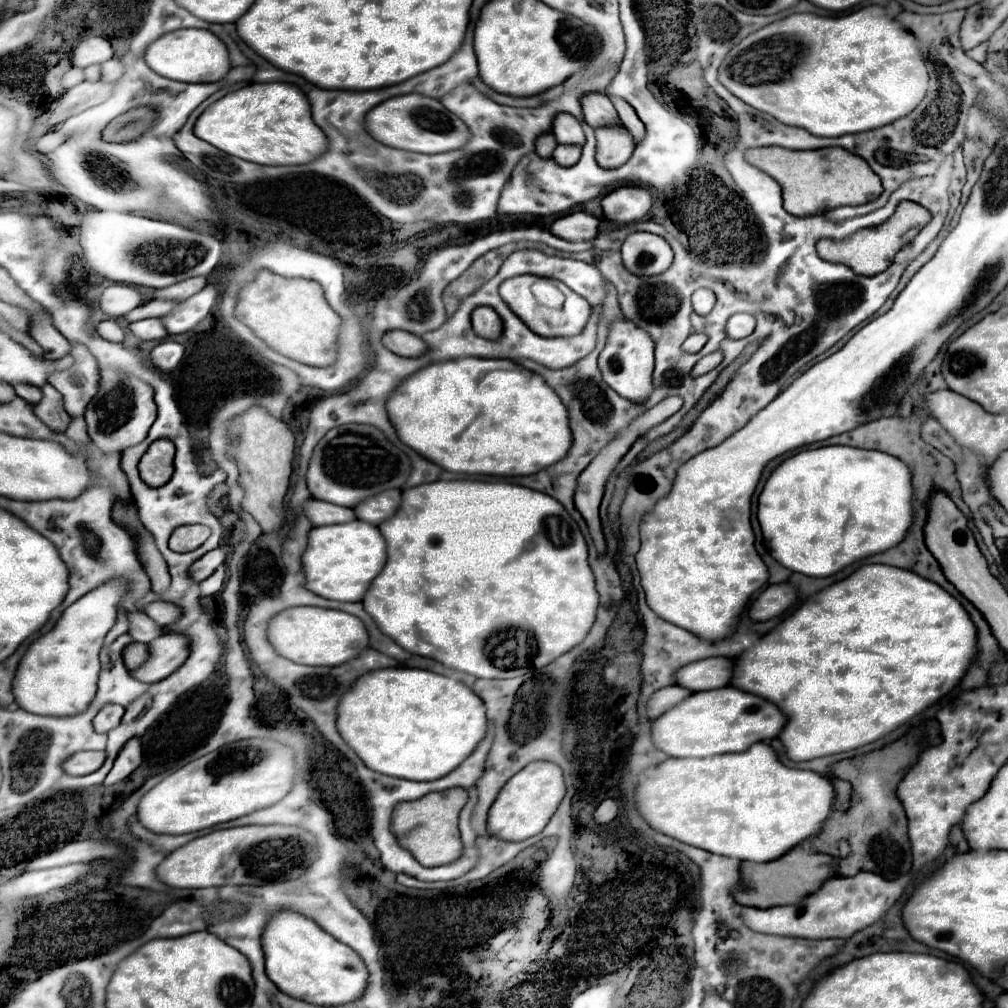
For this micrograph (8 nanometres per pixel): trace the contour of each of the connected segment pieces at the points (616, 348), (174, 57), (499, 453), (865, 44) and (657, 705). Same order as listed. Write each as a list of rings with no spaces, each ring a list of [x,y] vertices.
[[[615,318],[609,326],[607,344],[599,354],[599,370],[603,374],[603,380],[623,398],[629,398],[633,402],[645,402],[653,390],[653,350],[655,344],[643,328],[635,326],[629,318]]]
[[[197,28],[173,30],[167,36],[157,38],[147,46],[145,62],[151,70],[159,72],[161,76],[179,82],[217,82],[231,68],[225,44],[215,34]]]
[[[459,358],[459,360],[451,360],[451,362],[433,362],[431,366],[425,366],[423,370],[417,370],[415,374],[411,374],[411,378],[405,378],[397,388],[395,394],[391,394],[391,398],[387,400],[387,414],[391,424],[395,426],[395,432],[399,436],[399,440],[413,448],[415,452],[419,452],[423,458],[427,458],[429,462],[435,462],[437,466],[441,466],[443,470],[449,472],[459,472],[459,474],[489,474],[489,476],[527,476],[527,474],[535,474],[551,464],[555,464],[557,460],[561,460],[569,446],[571,446],[571,430],[569,430],[569,422],[567,422],[567,408],[563,406],[563,402],[559,402],[559,396],[543,382],[543,378],[539,378],[537,374],[531,374],[527,368],[511,362],[511,360],[487,360],[487,358]]]
[[[865,6],[835,18],[791,14],[759,28],[727,54],[719,82],[781,124],[831,138],[907,116],[923,100],[929,74],[915,36],[879,6]]]
[[[675,684],[673,686],[665,686],[663,690],[657,690],[647,700],[647,718],[649,720],[659,718],[663,712],[667,712],[669,708],[673,708],[677,702],[681,702],[689,694],[691,694],[691,690],[681,688],[681,686],[675,686]]]

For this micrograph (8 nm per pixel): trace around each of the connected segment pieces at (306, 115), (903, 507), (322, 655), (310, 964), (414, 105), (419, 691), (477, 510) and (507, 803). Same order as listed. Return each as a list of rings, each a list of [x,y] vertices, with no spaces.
[[[249,84],[213,102],[195,122],[195,136],[215,148],[267,166],[307,164],[327,148],[323,130],[311,118],[311,106],[295,84]]]
[[[851,446],[803,450],[771,472],[759,494],[757,518],[767,550],[781,566],[805,576],[831,576],[861,558],[897,546],[905,538],[913,522],[911,472],[895,456],[877,450]]]
[[[295,606],[275,614],[267,624],[267,640],[279,656],[307,666],[339,666],[369,646],[367,630],[357,616],[313,606]]]
[[[277,910],[263,930],[265,972],[281,992],[317,1004],[341,1006],[357,1000],[367,988],[367,968],[359,954],[335,940],[317,922],[293,910]]]
[[[403,94],[389,98],[387,102],[381,102],[365,116],[365,128],[377,142],[385,146],[421,154],[449,152],[461,148],[471,138],[467,126],[455,114],[445,110],[445,106],[439,100],[425,98],[419,94]]]
[[[383,668],[365,674],[343,694],[337,718],[341,738],[365,762],[367,768],[405,780],[435,780],[449,774],[467,758],[485,736],[487,718],[481,698],[465,684],[421,668]]]
[[[439,480],[429,484],[419,484],[403,490],[403,498],[395,516],[379,524],[379,530],[387,542],[387,564],[381,574],[371,582],[361,604],[365,612],[375,620],[377,628],[395,640],[401,648],[411,654],[433,658],[447,668],[473,674],[477,678],[515,678],[529,670],[543,668],[551,664],[561,654],[577,646],[595,622],[595,610],[599,604],[599,594],[595,590],[593,572],[587,564],[587,544],[577,522],[567,514],[567,510],[551,496],[507,482],[481,482],[481,480]]]
[[[531,762],[517,772],[497,794],[487,814],[487,832],[505,842],[521,842],[539,834],[565,796],[563,770],[553,762]]]

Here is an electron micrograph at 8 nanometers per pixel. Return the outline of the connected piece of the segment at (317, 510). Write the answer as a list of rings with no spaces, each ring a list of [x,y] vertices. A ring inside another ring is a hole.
[[[309,498],[303,502],[303,512],[311,520],[313,526],[327,526],[327,524],[343,524],[355,520],[355,512],[351,508],[343,508],[331,502]]]

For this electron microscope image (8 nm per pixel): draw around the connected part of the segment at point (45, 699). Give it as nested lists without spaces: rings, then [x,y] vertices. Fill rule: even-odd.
[[[121,578],[91,590],[63,612],[51,632],[39,636],[27,648],[13,678],[13,696],[19,708],[41,716],[71,716],[89,706],[97,692],[99,650],[105,634],[115,624],[123,590],[127,590],[127,582]]]

